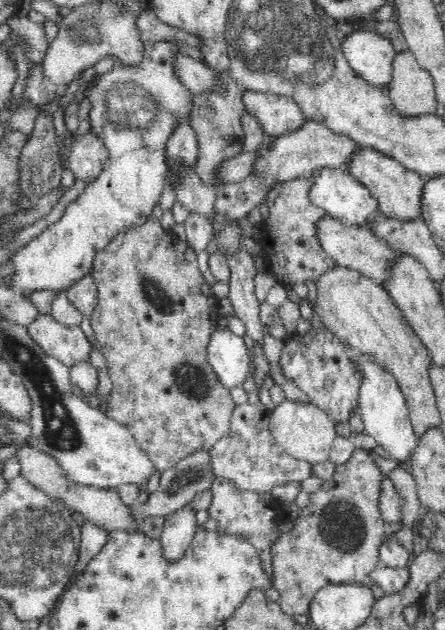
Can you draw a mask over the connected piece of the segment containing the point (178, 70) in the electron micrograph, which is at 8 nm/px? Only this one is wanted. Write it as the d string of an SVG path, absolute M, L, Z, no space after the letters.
M178 51L175 53L175 74L193 95L222 88L216 79L214 69Z

